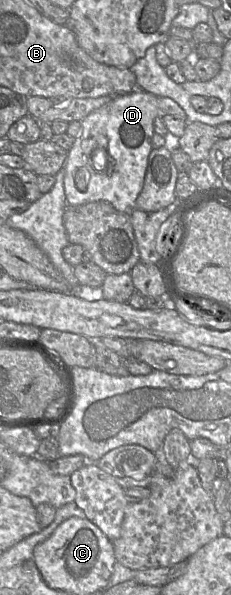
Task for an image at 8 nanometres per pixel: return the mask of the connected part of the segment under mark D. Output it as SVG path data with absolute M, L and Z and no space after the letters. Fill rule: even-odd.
M138 87L131 93L113 98L81 121L81 133L74 139L64 165L67 205L107 201L120 212L131 214L136 209L135 202L144 185L148 157L152 150L154 120L161 117L157 98ZM97 148L107 151L107 168L102 172L95 171L92 166L91 154Z

